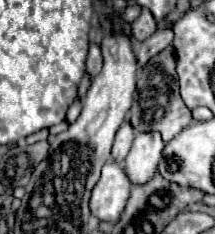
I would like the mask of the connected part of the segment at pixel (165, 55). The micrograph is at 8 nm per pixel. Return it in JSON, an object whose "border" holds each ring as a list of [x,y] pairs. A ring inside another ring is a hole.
{"border":[[[166,47],[158,55],[154,55],[138,73],[138,89],[130,109],[130,123],[136,131],[160,131],[164,143],[168,143],[178,131],[192,123],[192,113],[184,105],[178,91],[178,75],[176,75],[176,55],[172,47]]]}

